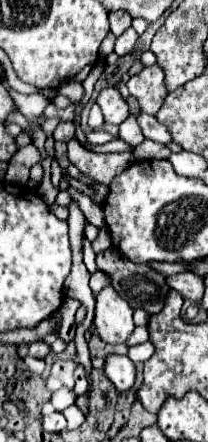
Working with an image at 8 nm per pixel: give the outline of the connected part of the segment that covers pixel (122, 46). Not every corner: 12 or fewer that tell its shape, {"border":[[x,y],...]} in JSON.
{"border":[[133,28],[117,38],[115,52],[119,56],[133,50],[139,34]]}

